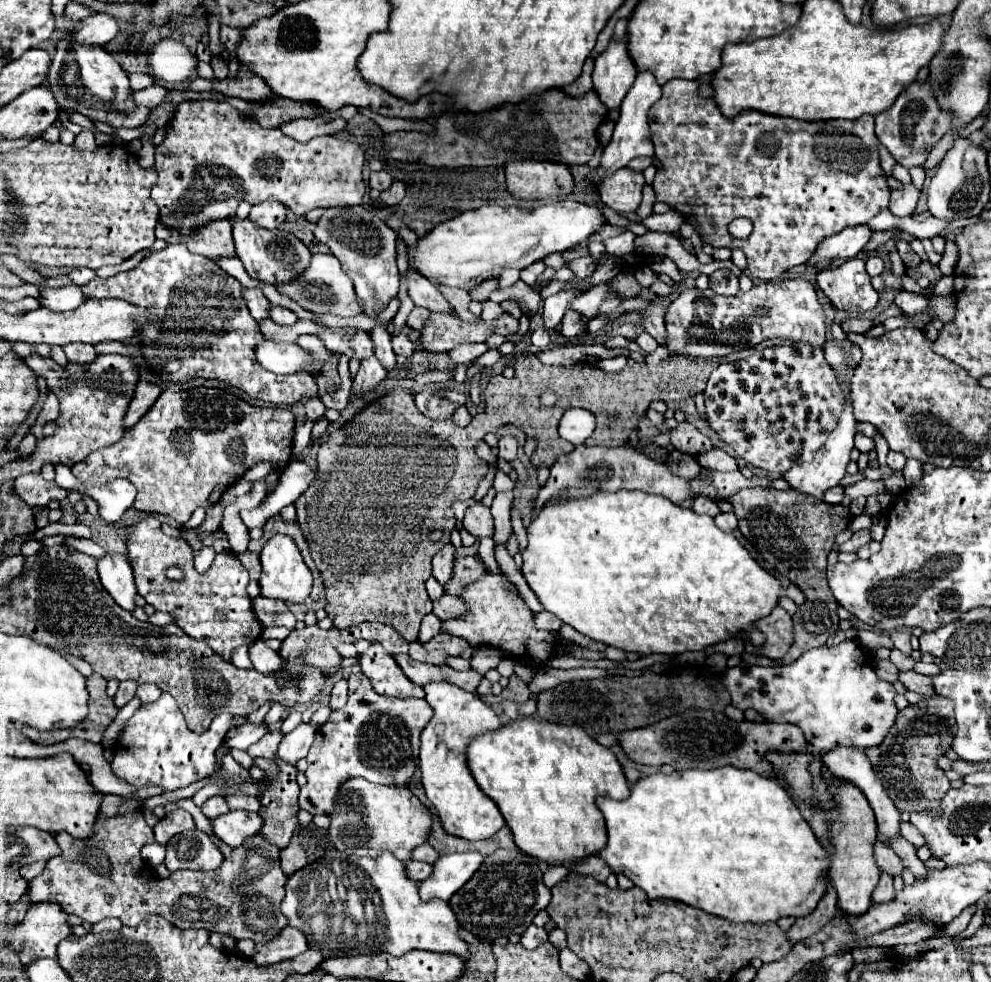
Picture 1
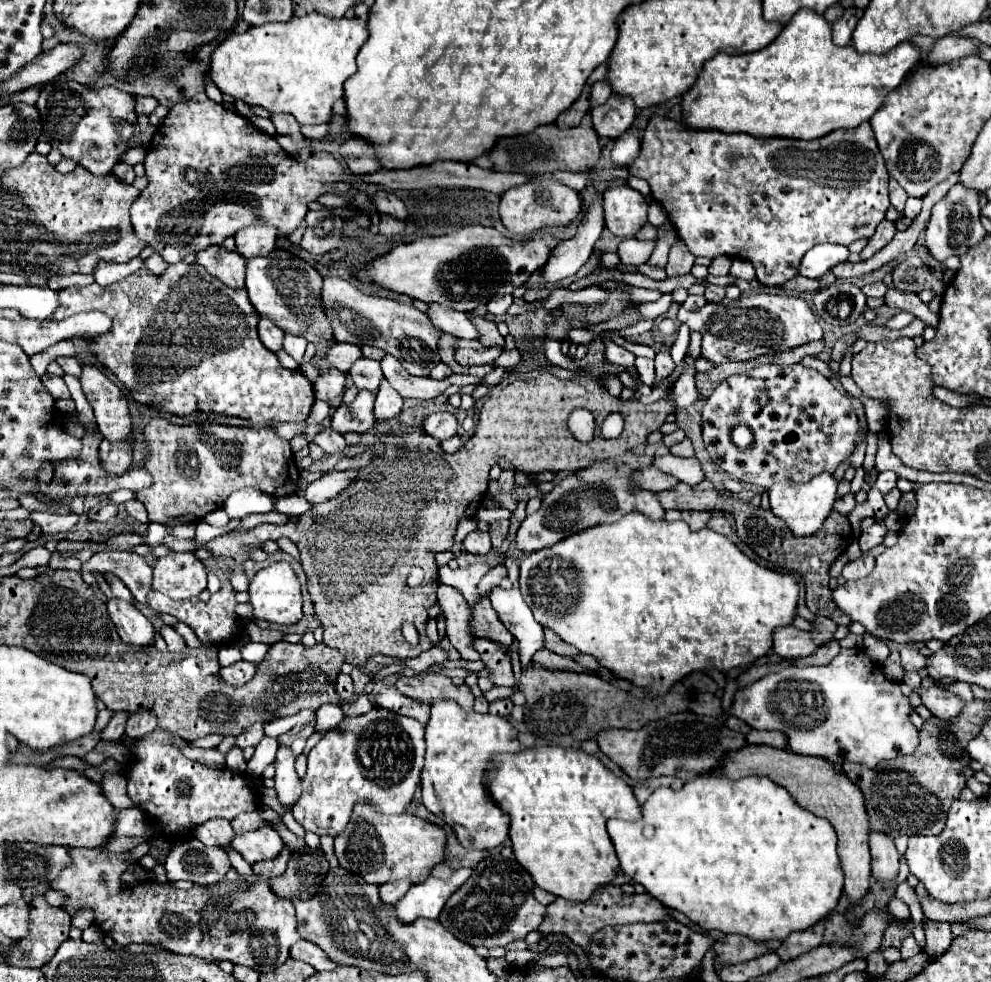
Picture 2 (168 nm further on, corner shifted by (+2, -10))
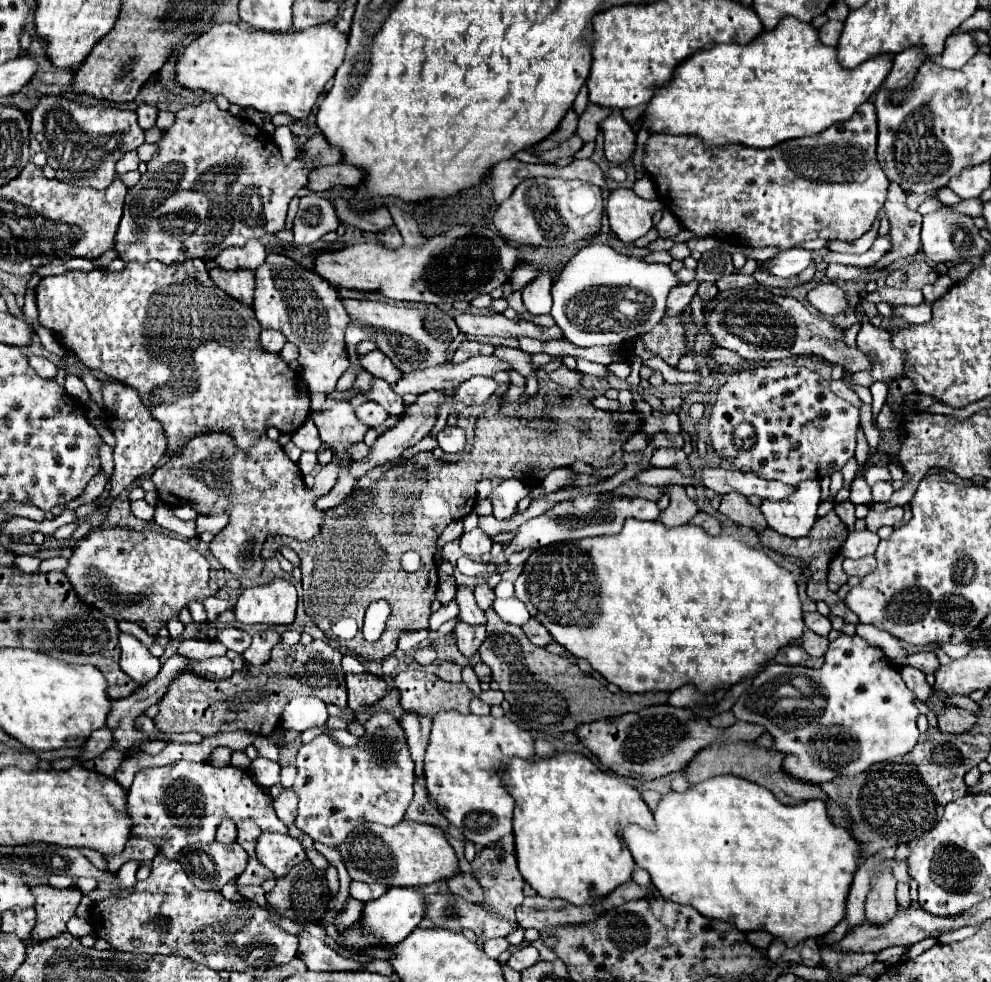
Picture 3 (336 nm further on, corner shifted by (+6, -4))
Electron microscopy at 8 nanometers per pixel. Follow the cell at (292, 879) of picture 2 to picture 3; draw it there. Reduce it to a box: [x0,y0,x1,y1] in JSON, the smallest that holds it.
[266,861,330,925]

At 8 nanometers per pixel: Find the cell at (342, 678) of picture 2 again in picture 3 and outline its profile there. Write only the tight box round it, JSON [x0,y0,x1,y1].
[346,673,388,713]

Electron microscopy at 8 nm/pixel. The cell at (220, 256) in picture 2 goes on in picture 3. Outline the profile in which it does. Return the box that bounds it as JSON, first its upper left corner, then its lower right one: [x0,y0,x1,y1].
[210,267,256,305]

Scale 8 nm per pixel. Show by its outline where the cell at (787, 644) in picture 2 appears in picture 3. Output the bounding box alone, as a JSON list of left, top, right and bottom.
[800,631,828,657]

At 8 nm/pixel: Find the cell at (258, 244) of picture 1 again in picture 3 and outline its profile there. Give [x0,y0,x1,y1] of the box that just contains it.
[254,253,350,395]

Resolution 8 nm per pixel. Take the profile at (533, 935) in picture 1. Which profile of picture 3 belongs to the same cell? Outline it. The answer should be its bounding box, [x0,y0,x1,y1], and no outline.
[482,939,508,957]

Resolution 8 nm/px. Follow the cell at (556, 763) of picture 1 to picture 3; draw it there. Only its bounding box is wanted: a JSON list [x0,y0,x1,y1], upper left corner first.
[508,753,654,905]

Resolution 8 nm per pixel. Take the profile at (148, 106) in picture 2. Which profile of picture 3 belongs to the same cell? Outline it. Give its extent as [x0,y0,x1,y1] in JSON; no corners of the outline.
[138,105,158,131]

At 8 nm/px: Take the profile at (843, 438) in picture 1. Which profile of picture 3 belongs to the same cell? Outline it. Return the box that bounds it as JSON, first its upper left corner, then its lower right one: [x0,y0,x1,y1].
[760,481,820,537]

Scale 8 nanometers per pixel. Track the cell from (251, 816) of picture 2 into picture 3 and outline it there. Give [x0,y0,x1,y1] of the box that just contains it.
[238,821,260,859]

